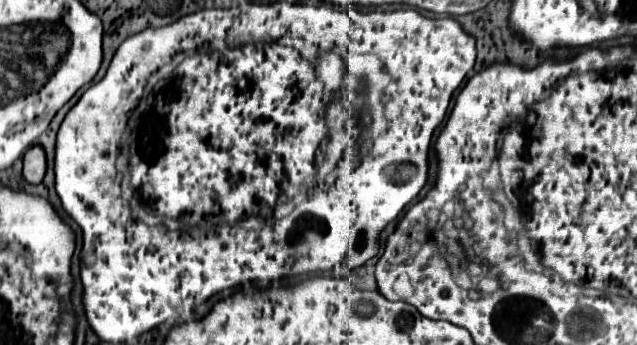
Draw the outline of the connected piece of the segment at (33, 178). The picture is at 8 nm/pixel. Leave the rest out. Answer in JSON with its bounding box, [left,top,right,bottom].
[23,145,45,185]

